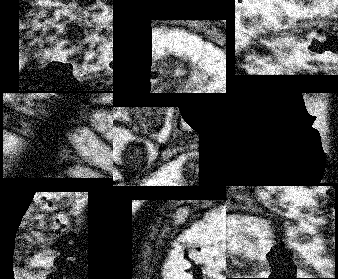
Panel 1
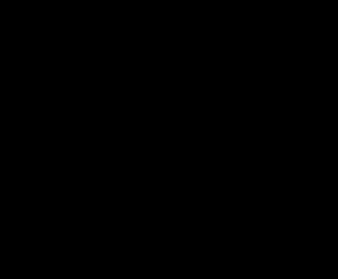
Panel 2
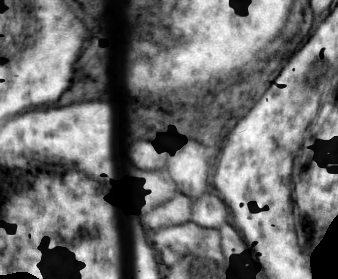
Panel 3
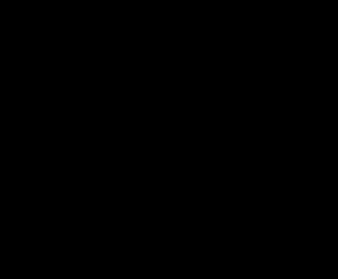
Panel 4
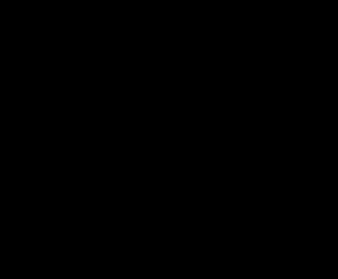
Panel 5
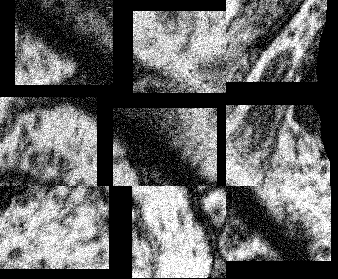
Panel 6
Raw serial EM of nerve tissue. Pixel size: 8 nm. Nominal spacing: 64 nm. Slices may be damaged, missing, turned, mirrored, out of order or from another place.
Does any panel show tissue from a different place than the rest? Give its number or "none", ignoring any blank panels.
none

